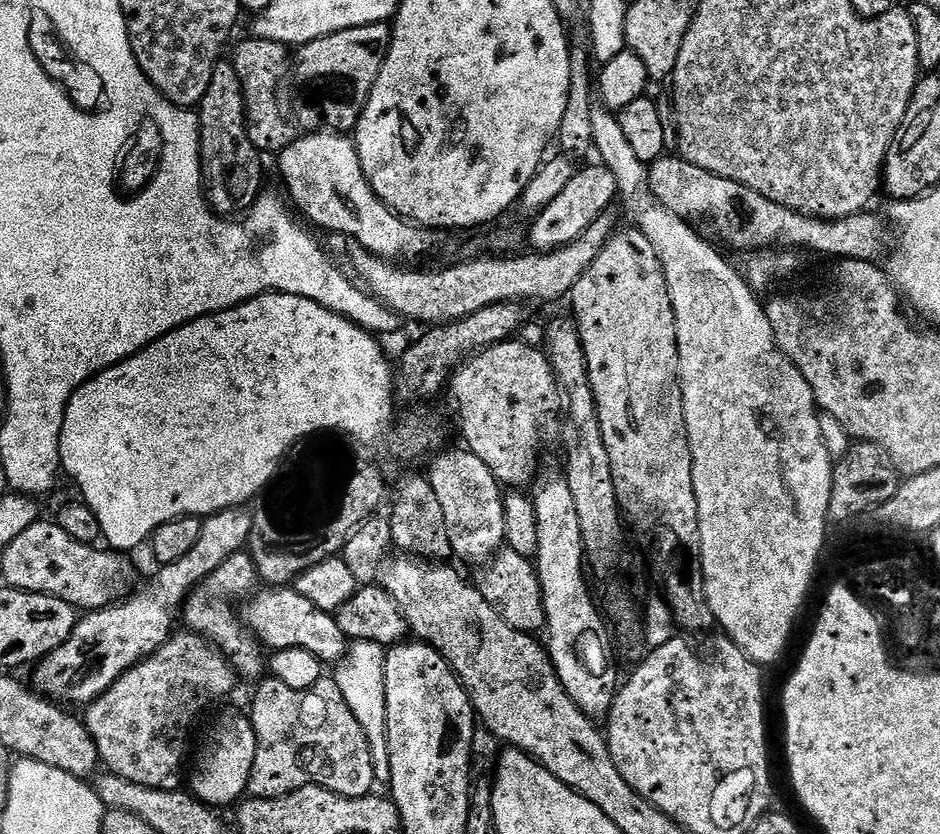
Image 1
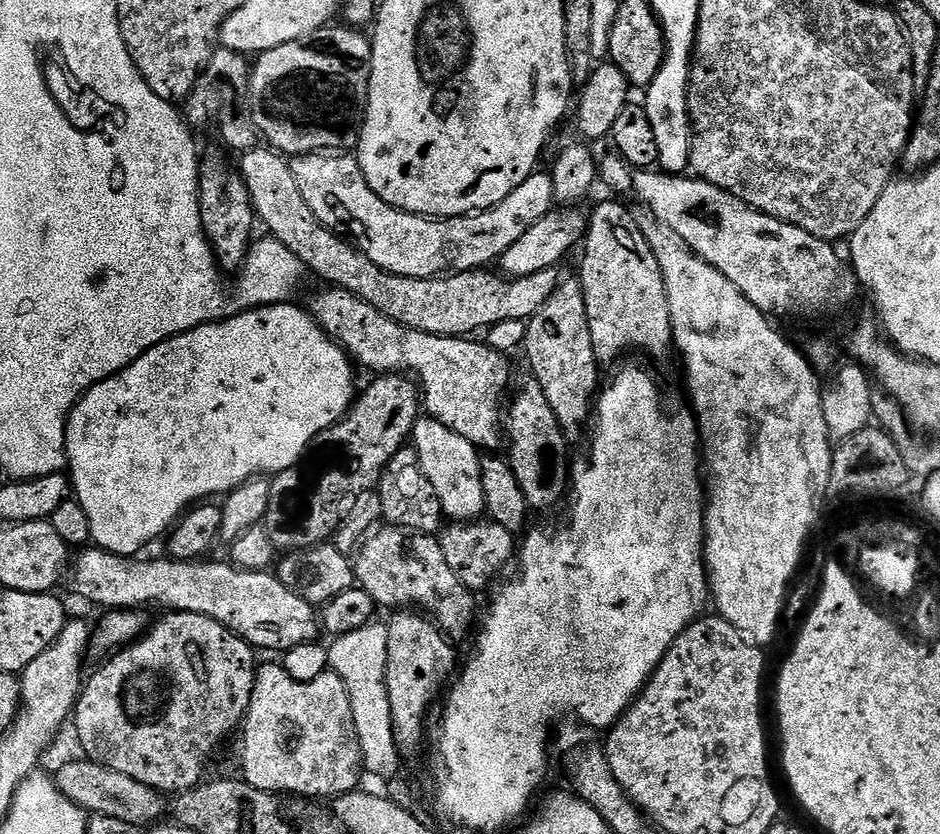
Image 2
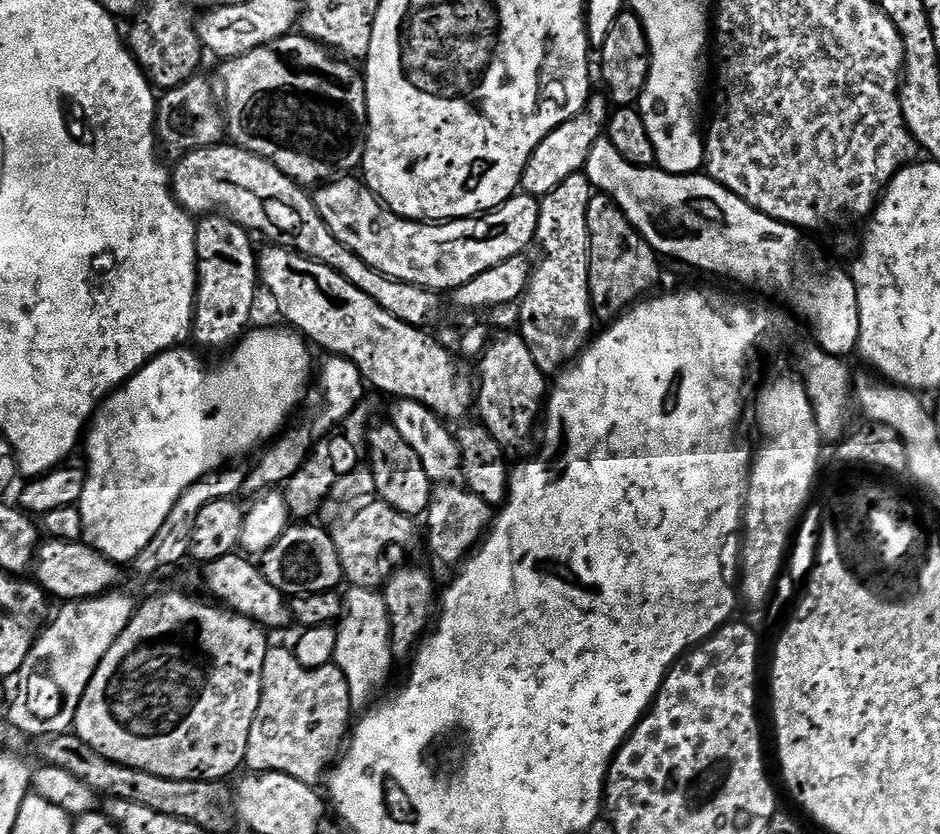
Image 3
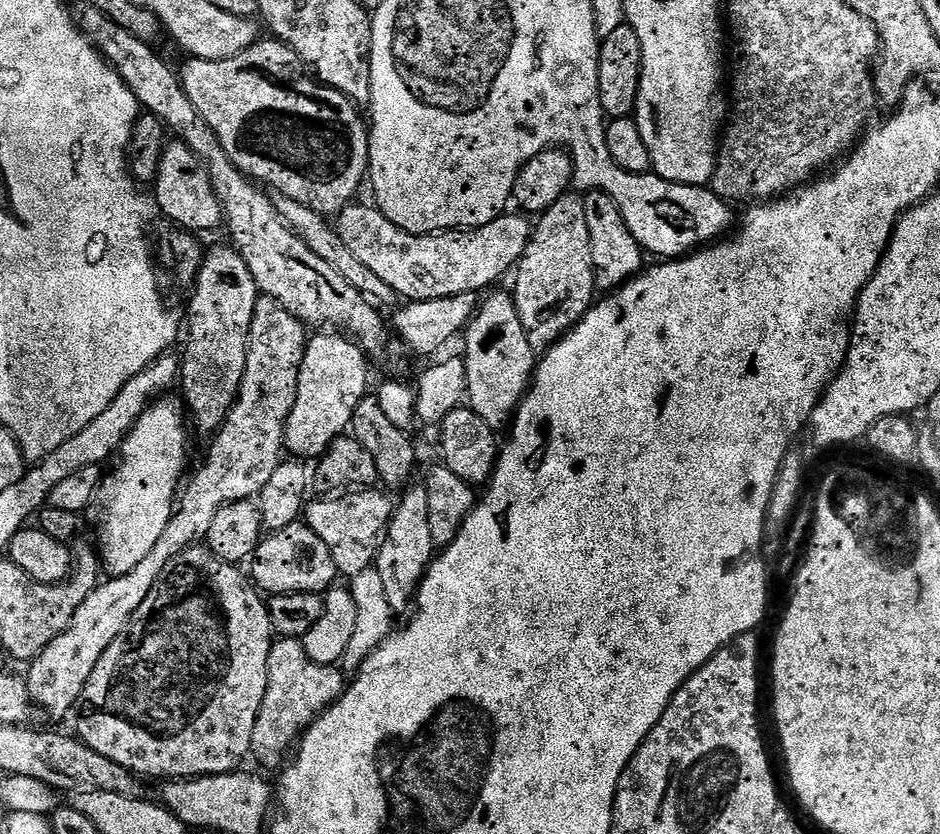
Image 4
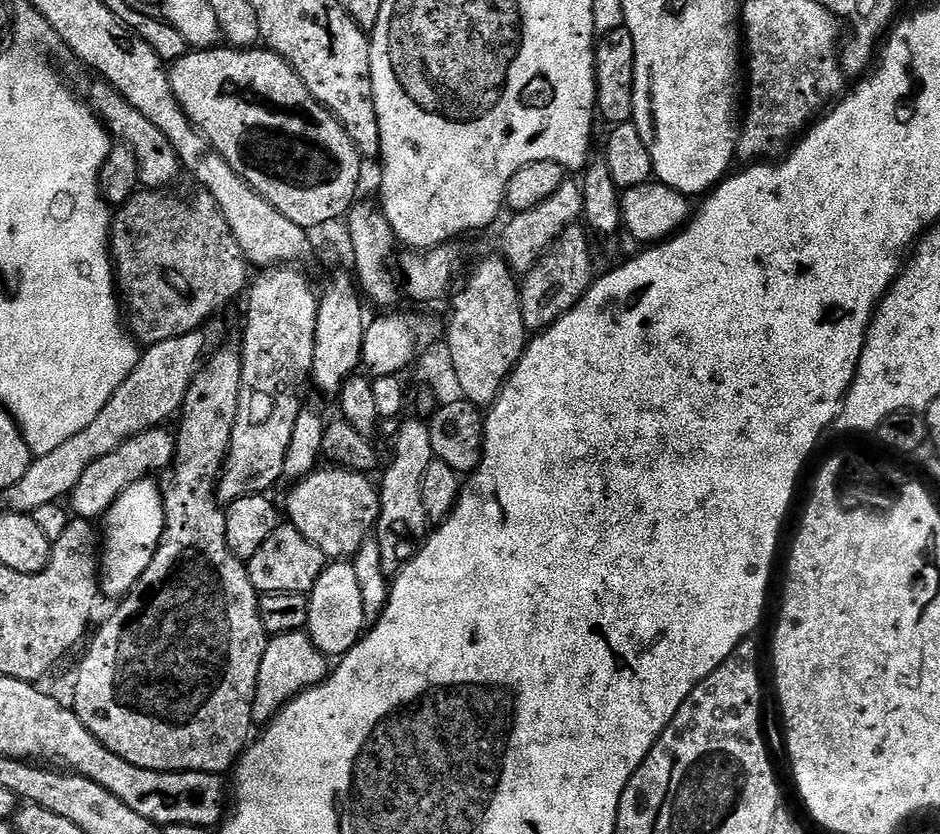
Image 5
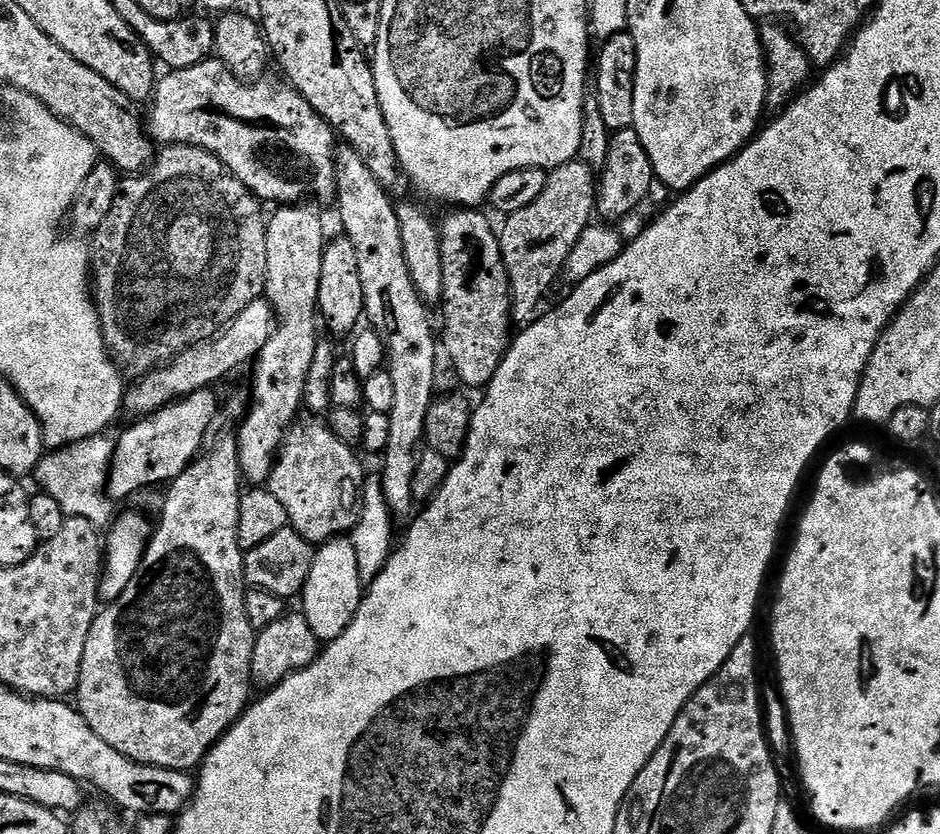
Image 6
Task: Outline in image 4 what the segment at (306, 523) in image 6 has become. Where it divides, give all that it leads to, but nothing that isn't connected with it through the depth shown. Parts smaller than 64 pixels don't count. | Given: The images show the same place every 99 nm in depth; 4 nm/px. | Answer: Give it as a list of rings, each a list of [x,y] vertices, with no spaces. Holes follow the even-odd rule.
[[[352,490],[349,496],[316,498],[302,513],[310,530],[314,530],[314,534],[318,534],[322,542],[326,542],[330,554],[334,557],[336,571],[341,577],[357,576],[362,574],[362,570],[375,565],[380,541],[392,520],[394,507],[393,501],[390,502],[383,496],[383,491],[376,491],[378,490]]]

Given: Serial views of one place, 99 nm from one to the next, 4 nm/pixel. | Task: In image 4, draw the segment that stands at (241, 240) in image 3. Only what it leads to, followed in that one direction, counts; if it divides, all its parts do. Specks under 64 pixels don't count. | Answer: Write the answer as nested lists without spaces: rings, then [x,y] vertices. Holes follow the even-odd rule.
[[[225,244],[209,247],[200,271],[196,273],[192,297],[188,300],[188,316],[186,312],[186,339],[178,381],[179,387],[184,387],[182,400],[191,427],[207,434],[219,432],[236,403],[236,395],[240,393],[242,378],[246,374],[254,310],[262,299],[254,274],[250,274],[250,266],[246,266],[246,258],[242,258],[235,246]]]

